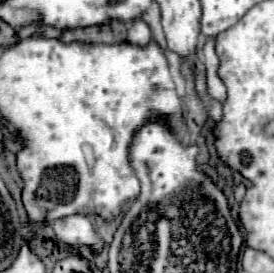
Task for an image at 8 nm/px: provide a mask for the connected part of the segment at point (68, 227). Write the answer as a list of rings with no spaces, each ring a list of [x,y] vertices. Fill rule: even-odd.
[[[69,215],[61,217],[53,223],[55,235],[61,243],[67,245],[89,245],[93,249],[101,249],[103,241],[97,237],[95,229],[91,227],[91,221],[85,215]]]

